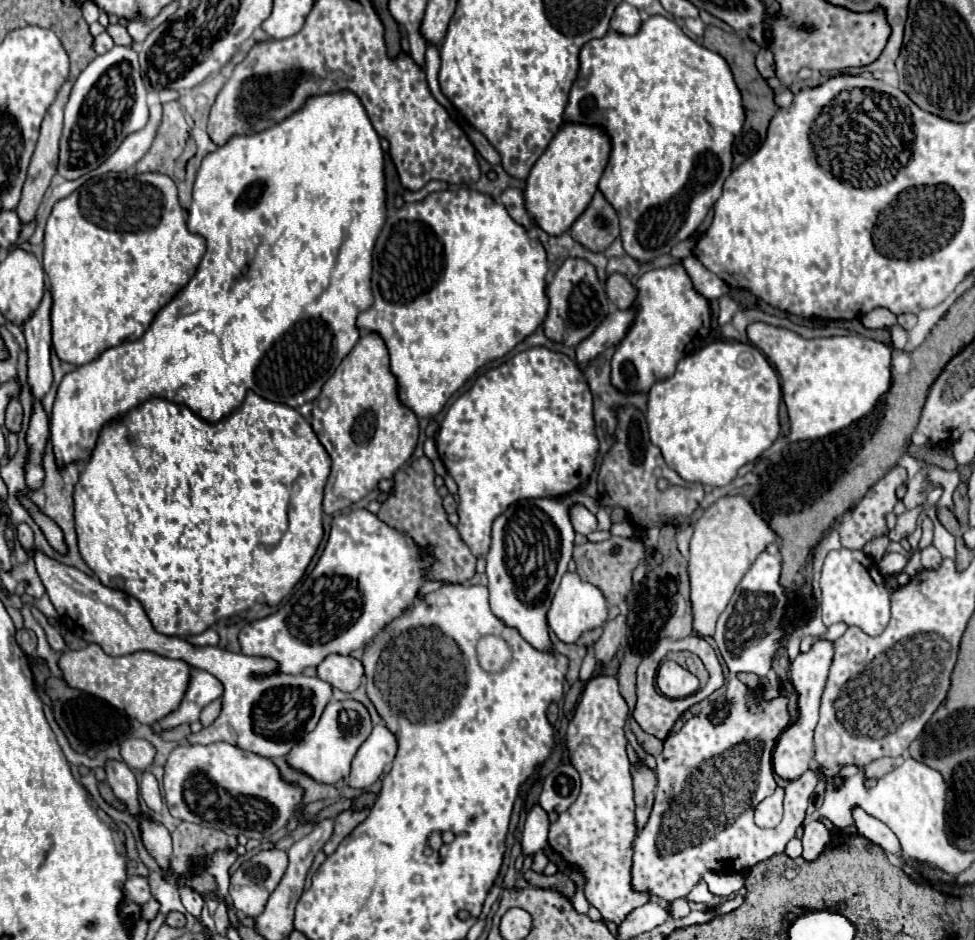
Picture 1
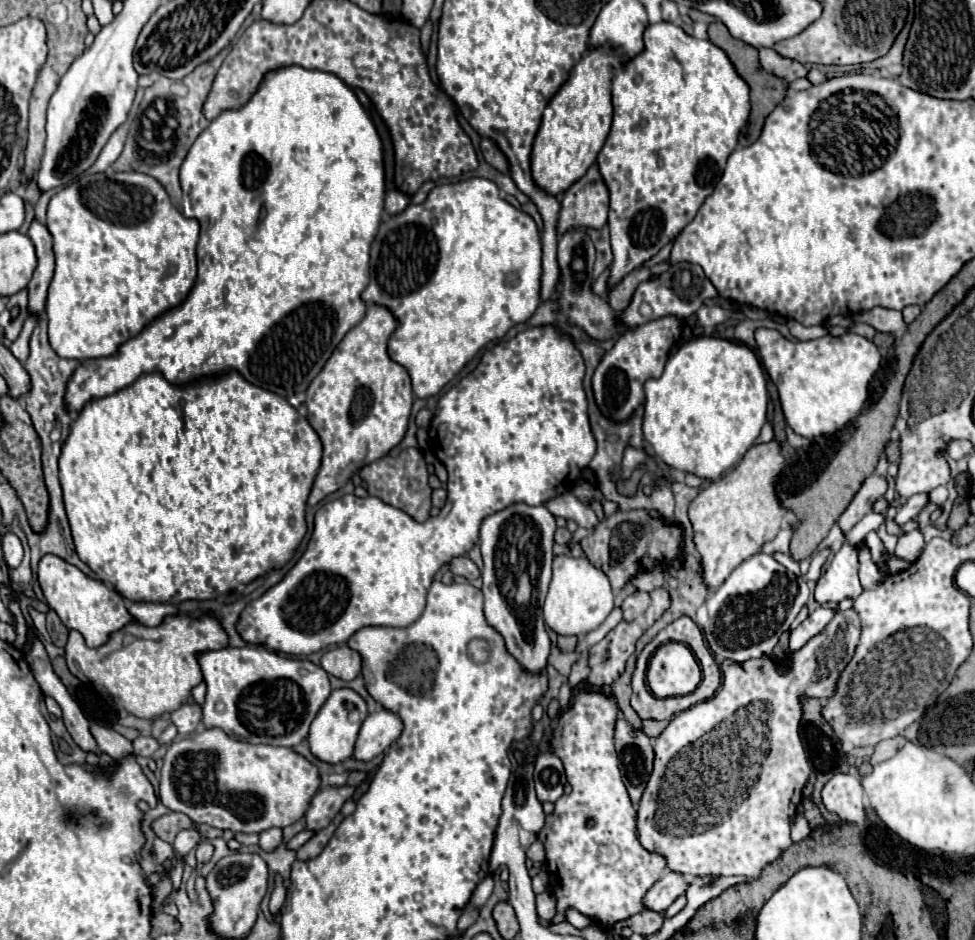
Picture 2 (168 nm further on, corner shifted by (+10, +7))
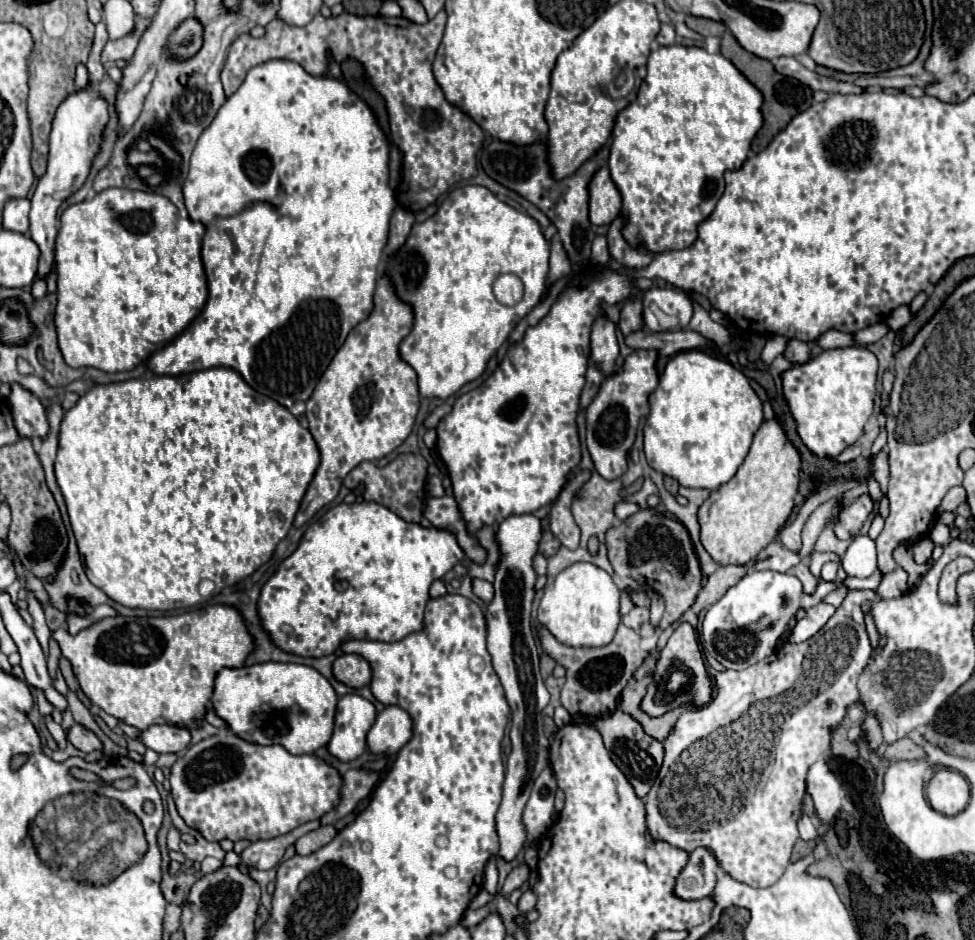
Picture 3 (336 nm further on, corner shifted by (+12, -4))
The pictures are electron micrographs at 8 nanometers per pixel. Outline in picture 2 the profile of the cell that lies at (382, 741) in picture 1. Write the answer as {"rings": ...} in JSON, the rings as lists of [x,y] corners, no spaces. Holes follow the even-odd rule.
{"rings":[[[376,711],[366,717],[366,721],[360,727],[356,747],[354,747],[354,759],[356,761],[372,761],[380,753],[384,753],[390,743],[394,743],[402,733],[402,721],[390,713],[390,711]]]}

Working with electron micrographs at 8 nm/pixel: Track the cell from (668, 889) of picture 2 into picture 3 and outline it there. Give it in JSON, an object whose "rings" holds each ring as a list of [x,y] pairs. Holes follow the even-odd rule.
{"rings":[[[696,848],[690,854],[688,866],[680,872],[676,882],[676,896],[684,900],[700,900],[712,894],[716,886],[716,874],[720,866],[716,864],[716,856],[708,852],[708,848]]]}

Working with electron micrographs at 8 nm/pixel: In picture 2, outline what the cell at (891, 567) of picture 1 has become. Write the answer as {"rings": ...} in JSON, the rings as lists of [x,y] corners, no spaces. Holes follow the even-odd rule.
{"rings":[[[910,531],[910,533],[904,533],[900,535],[898,539],[898,545],[894,549],[894,555],[902,561],[908,561],[912,563],[924,549],[924,537],[920,531]]]}

